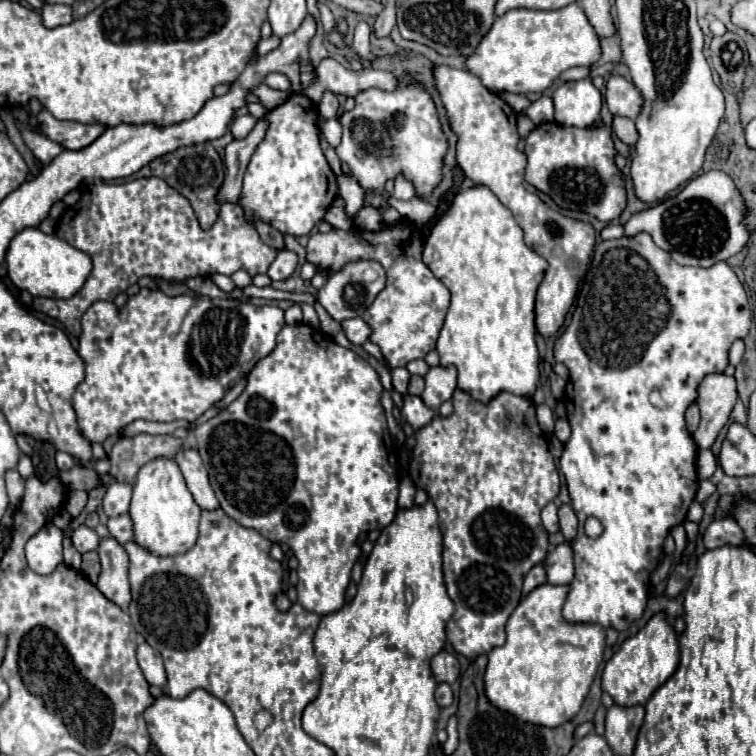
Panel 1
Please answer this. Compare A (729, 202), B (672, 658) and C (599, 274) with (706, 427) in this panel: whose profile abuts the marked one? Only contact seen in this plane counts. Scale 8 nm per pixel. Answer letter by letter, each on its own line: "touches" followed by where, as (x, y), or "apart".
A: apart
B: apart
C: touches (703, 379)

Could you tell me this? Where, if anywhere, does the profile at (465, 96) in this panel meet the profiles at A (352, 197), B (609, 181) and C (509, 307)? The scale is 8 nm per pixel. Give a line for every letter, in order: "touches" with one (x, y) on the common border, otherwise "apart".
A: apart
B: touches (525, 166)
C: touches (525, 243)

